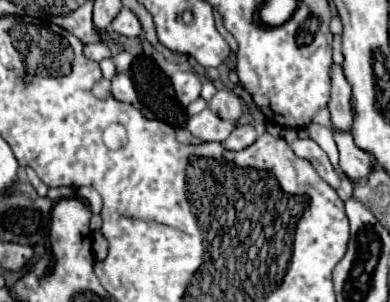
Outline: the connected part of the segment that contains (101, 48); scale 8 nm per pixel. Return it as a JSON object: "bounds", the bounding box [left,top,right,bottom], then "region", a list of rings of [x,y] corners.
{"bounds":[83,43,111,61],"region":[[[87,43],[83,53],[87,59],[93,59],[93,61],[101,61],[105,57],[111,57],[111,49],[105,43]]]}

